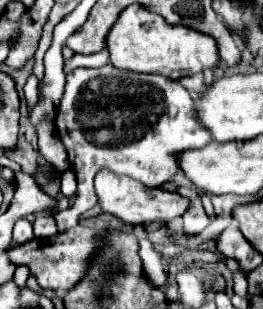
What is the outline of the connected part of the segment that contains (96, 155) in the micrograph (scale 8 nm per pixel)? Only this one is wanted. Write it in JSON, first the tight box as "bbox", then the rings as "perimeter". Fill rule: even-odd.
{"bbox":[56,64,212,232],"perimeter":[[[112,64],[104,68],[76,68],[68,74],[66,92],[58,108],[56,126],[68,150],[68,160],[78,178],[78,198],[66,212],[58,212],[58,232],[78,224],[78,216],[94,208],[94,176],[106,168],[118,176],[128,176],[148,188],[168,184],[180,172],[178,154],[202,148],[212,142],[212,134],[196,116],[196,102],[176,80],[158,74],[138,74],[118,70]],[[116,76],[116,94],[94,94],[88,90],[90,80],[108,80]]]}

